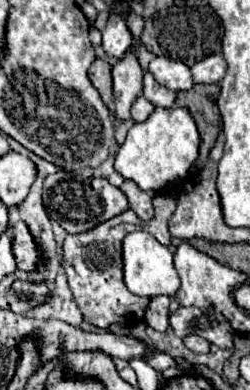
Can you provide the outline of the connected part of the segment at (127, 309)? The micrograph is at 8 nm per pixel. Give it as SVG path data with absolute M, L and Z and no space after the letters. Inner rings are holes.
M159 193L155 195L154 217L151 221L141 221L131 209L123 211L121 215L99 223L97 227L85 231L85 233L75 233L65 237L65 271L67 271L67 281L69 289L75 295L75 301L91 325L99 329L107 329L111 323L121 323L125 327L133 327L135 323L143 321L145 309L149 305L147 297L133 295L127 291L123 283L123 257L121 257L121 243L123 237L135 229L142 229L153 235L158 241L161 241L165 247L171 245L171 233L169 233L169 219L175 211L175 197ZM159 221L159 225L155 225Z

